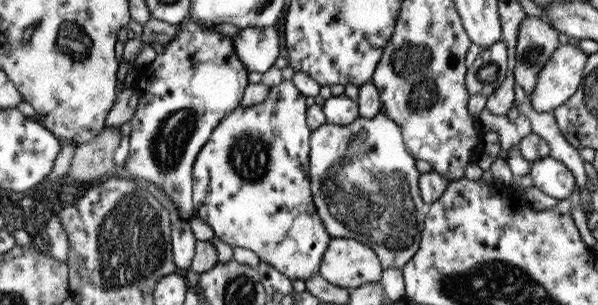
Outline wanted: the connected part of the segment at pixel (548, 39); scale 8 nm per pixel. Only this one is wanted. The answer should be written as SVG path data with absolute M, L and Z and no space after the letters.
M525 16L518 24L514 47L514 82L529 96L536 74L558 47L558 31L539 17Z

